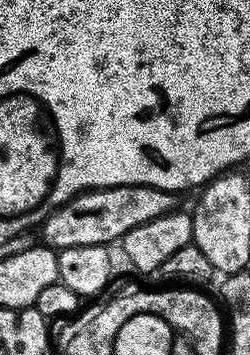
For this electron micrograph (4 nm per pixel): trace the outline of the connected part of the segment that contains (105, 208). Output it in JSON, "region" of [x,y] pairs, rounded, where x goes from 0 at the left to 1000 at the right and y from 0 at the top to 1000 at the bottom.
{"region":[[[572,518],[364,530],[356,541],[320,541],[264,575],[244,575],[188,620],[168,623],[164,685],[220,704],[288,693],[456,693],[512,659],[512,648],[544,648],[544,637],[576,637],[576,625],[612,625],[620,614],[700,594],[716,583],[712,561],[708,541]]]}

